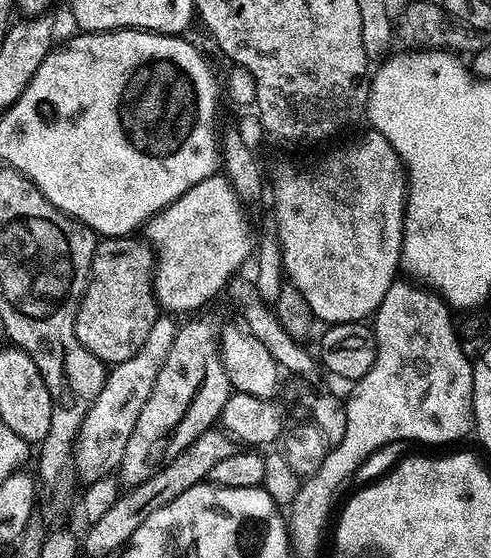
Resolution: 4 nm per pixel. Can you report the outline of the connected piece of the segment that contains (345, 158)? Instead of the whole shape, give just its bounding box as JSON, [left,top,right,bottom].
[269,130,407,326]

